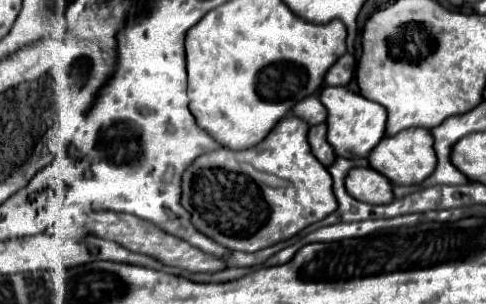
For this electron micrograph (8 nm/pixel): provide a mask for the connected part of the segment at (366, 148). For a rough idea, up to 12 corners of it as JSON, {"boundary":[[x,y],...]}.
{"boundary":[[325,86],[327,140],[337,156],[367,158],[387,110]]}

